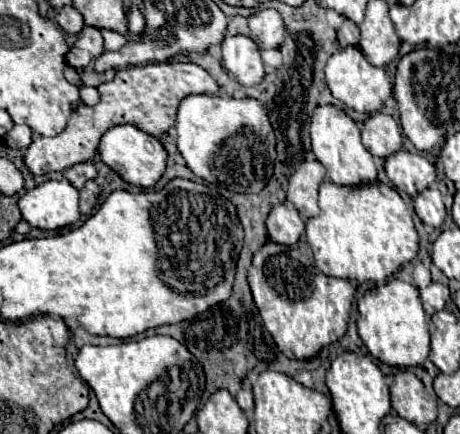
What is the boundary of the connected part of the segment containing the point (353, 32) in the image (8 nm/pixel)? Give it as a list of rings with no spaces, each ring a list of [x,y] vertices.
[[[345,19],[341,29],[337,31],[337,41],[341,47],[349,47],[349,45],[357,45],[359,43],[359,27],[351,21],[351,19]]]

